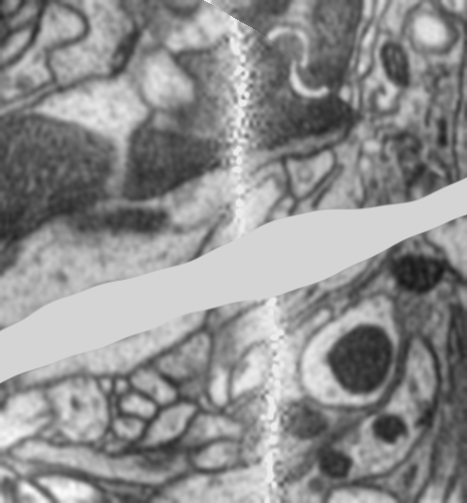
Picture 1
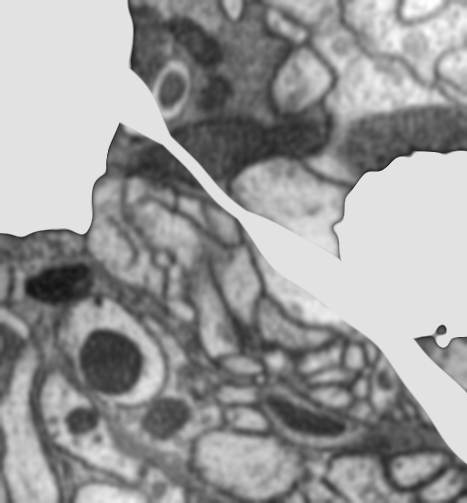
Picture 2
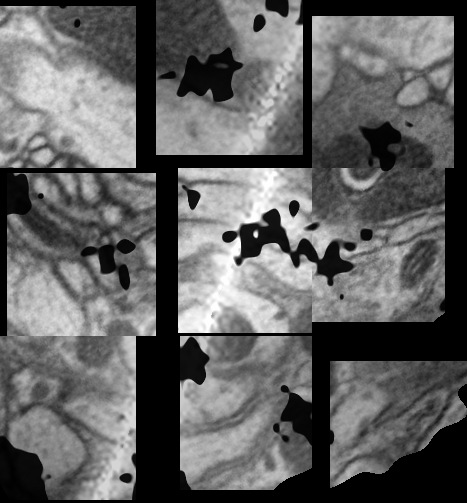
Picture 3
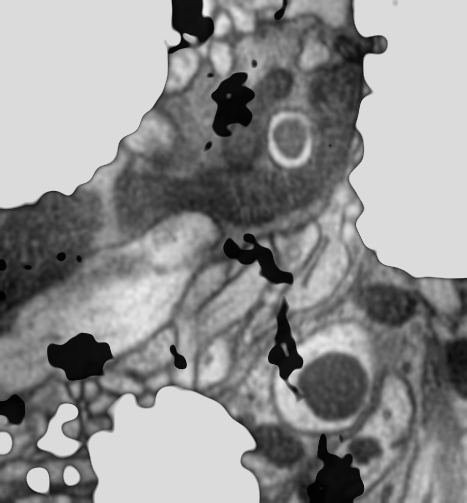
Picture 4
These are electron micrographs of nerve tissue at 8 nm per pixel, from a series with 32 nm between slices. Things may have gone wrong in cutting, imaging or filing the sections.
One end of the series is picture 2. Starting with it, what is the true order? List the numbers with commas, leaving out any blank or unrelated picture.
2, 3, 4, 1

